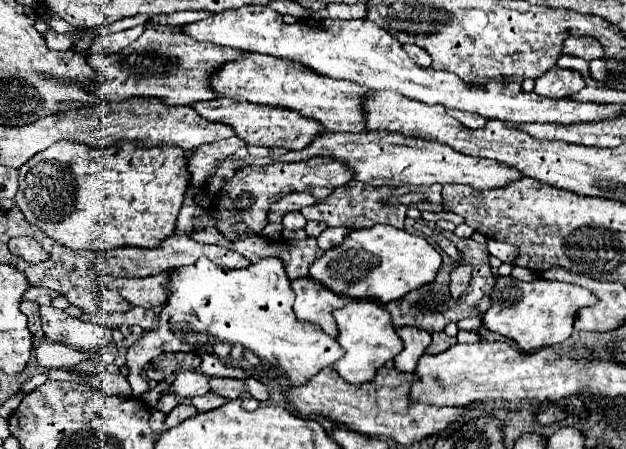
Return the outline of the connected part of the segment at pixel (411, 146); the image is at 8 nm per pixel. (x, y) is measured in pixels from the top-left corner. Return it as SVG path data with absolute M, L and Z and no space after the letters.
M366 131L366 133L326 133L326 137L318 137L314 145L308 145L306 149L298 153L286 153L278 161L302 161L310 159L314 155L332 155L344 163L348 163L354 169L354 179L376 185L378 181L394 179L394 187L400 185L432 185L432 183L464 183L472 187L474 191L488 191L496 187L510 185L512 181L518 181L522 177L522 171L516 167L488 161L480 157L470 157L454 151L448 145L442 145L438 141L418 139L418 137L406 137L402 133L390 133L390 131Z

